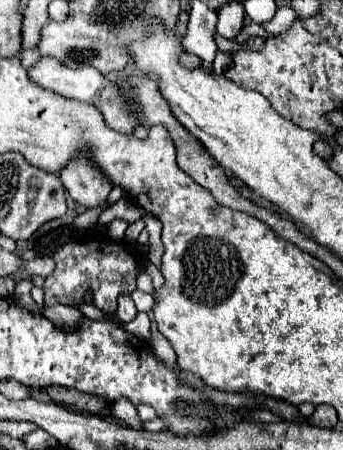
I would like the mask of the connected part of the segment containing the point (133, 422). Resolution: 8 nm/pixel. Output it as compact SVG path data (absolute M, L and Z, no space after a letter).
M121 400L119 406L111 406L111 414L123 422L127 422L129 428L135 428L135 430L141 430L143 428L143 422L135 410L135 406L131 406L131 402L127 400Z

